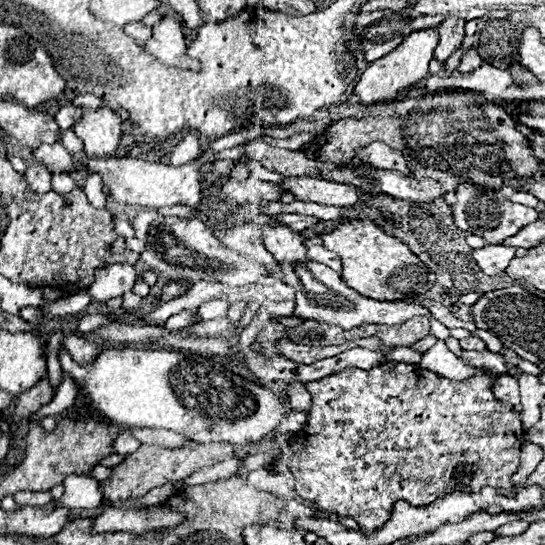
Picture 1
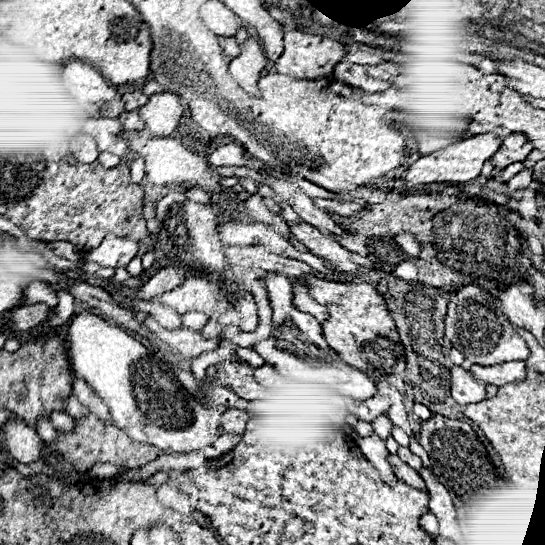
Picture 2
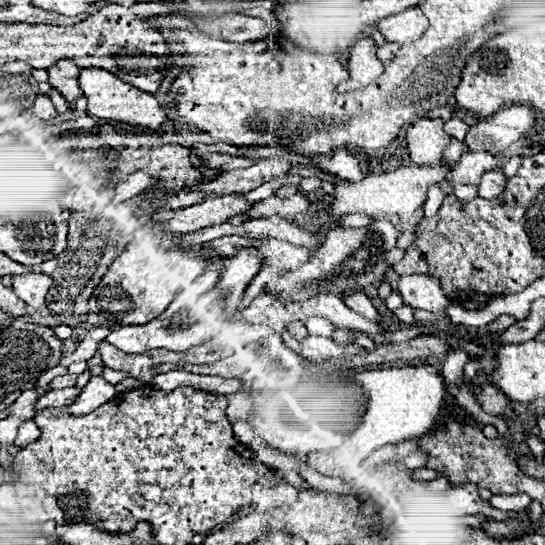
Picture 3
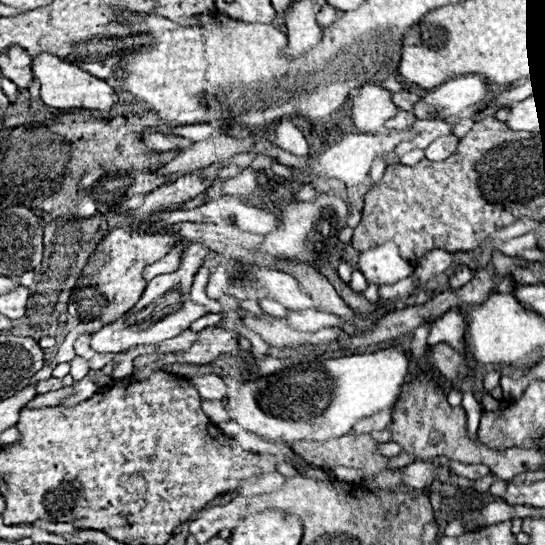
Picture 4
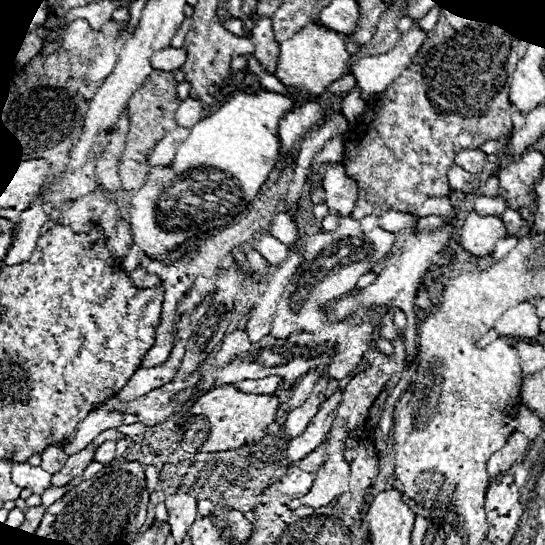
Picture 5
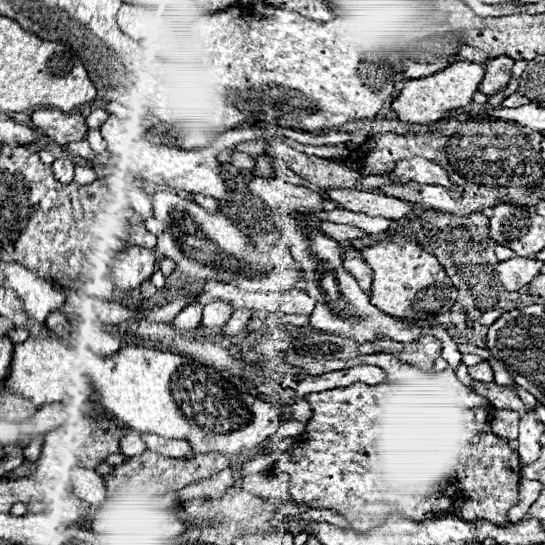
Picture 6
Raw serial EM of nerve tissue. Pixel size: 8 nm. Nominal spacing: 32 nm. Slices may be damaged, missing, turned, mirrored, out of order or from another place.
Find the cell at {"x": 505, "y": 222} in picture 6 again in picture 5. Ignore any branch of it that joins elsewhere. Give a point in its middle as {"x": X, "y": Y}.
{"x": 210, "y": 538}

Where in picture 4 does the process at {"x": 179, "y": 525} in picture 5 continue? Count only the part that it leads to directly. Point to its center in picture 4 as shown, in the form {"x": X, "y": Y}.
{"x": 12, "y": 306}

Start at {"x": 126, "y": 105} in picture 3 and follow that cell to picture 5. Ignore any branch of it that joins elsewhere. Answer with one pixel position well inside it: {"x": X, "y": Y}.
{"x": 391, "y": 522}

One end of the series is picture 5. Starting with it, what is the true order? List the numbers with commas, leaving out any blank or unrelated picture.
5, 6, 1, 3, 2, 4

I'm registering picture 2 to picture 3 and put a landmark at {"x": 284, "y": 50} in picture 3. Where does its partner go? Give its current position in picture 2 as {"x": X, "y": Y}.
{"x": 323, "y": 86}

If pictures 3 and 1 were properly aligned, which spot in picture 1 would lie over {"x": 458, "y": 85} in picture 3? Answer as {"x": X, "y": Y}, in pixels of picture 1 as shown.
{"x": 59, "y": 73}

